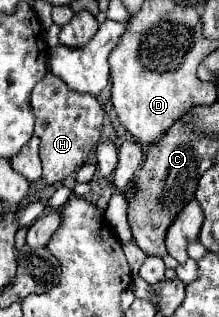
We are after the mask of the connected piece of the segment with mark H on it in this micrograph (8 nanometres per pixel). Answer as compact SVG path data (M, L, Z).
M48 72L32 90L32 108L36 114L34 134L40 138L40 158L46 184L62 182L68 174L76 172L80 164L86 162L90 152L96 148L102 132L104 110L98 104L96 96L70 92L58 76Z

